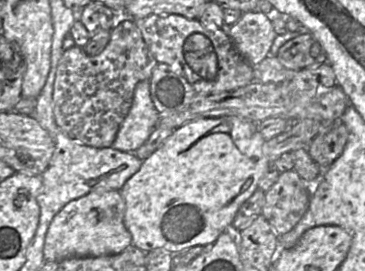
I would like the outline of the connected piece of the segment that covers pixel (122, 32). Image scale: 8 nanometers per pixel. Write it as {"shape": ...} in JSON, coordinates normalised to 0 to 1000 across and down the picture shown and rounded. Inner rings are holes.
{"shape":[[[326,63],[301,122],[296,166],[268,203],[244,207],[208,166],[175,188],[145,325],[153,458],[192,513],[260,546],[307,542],[362,387],[373,314],[411,295],[433,236],[362,66]]]}

